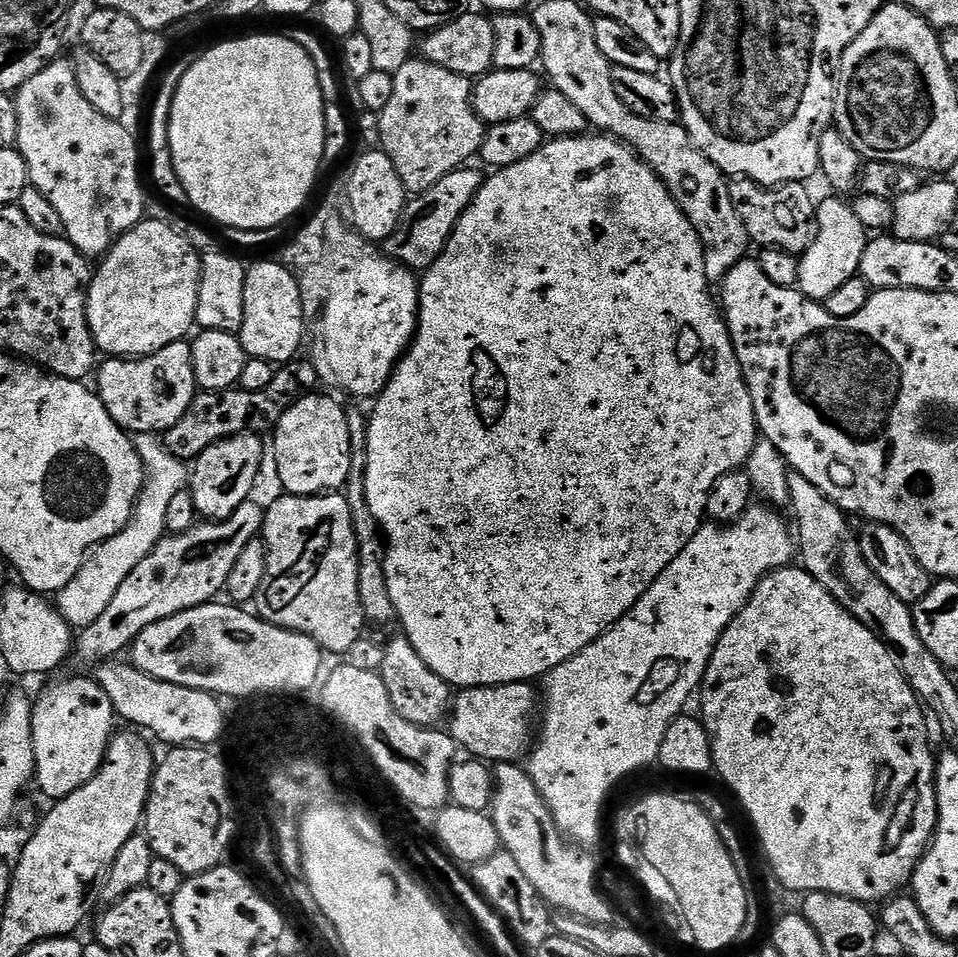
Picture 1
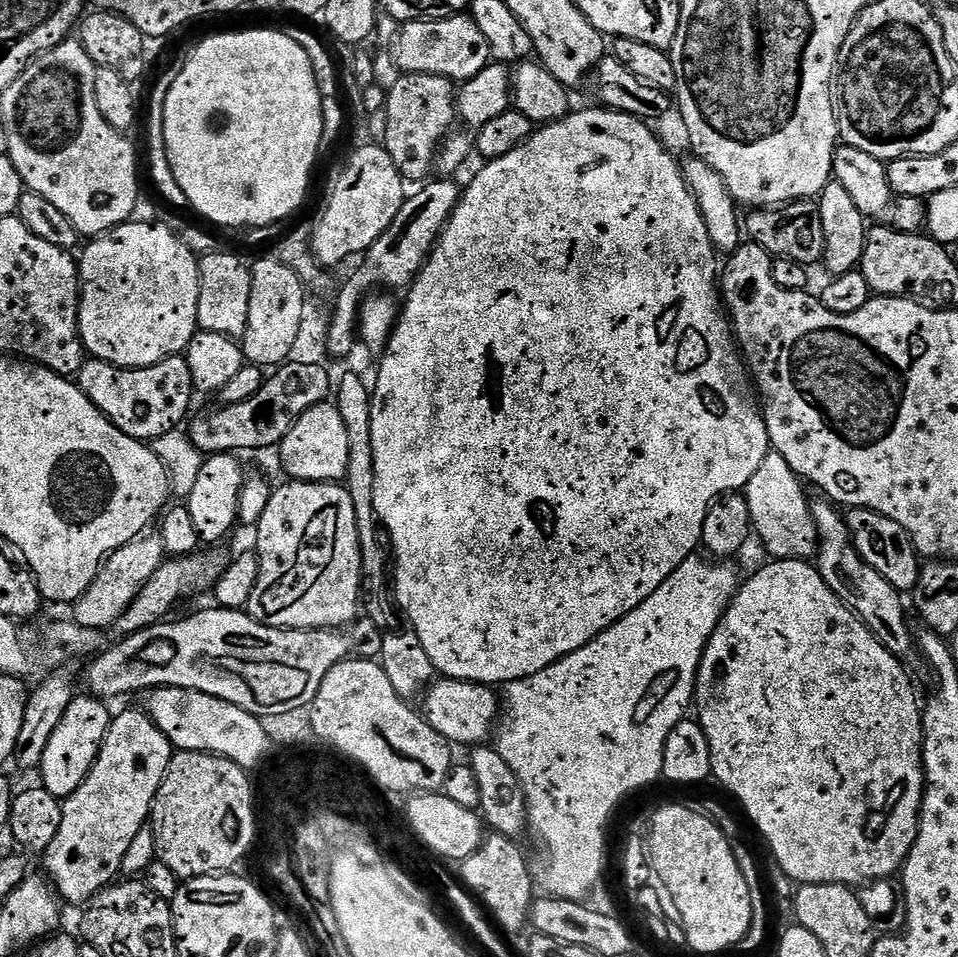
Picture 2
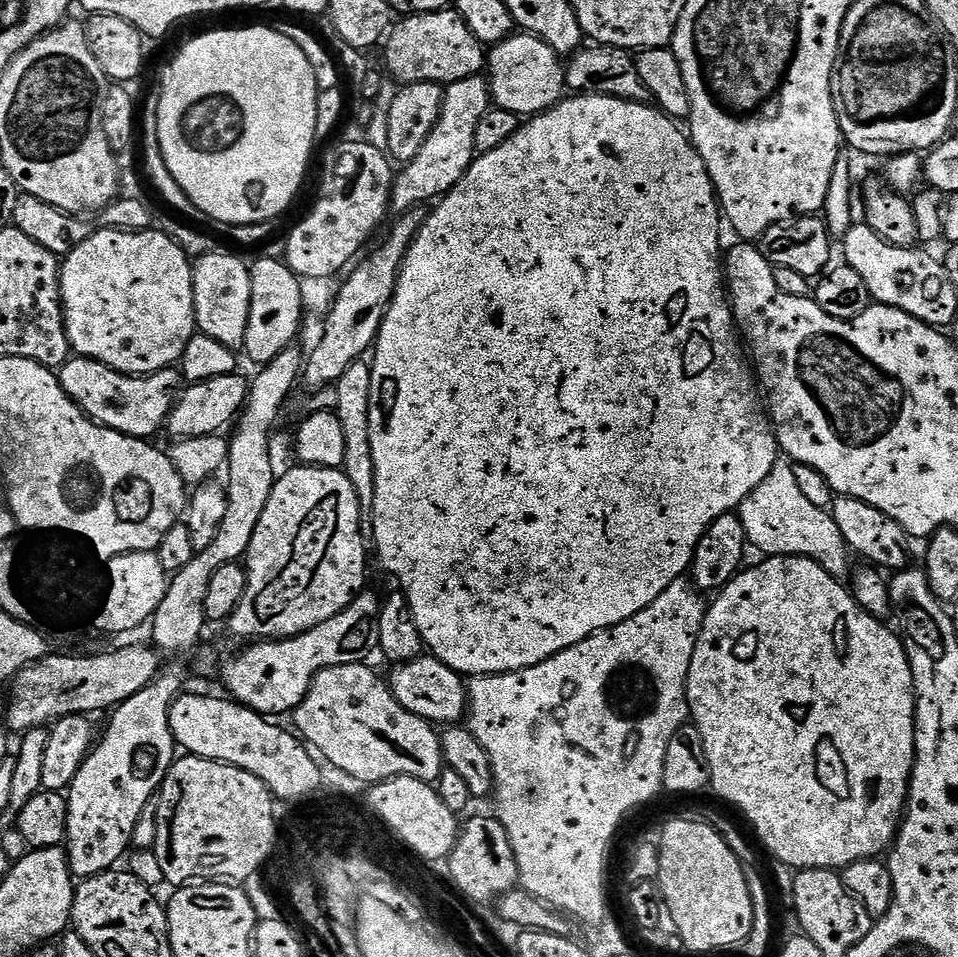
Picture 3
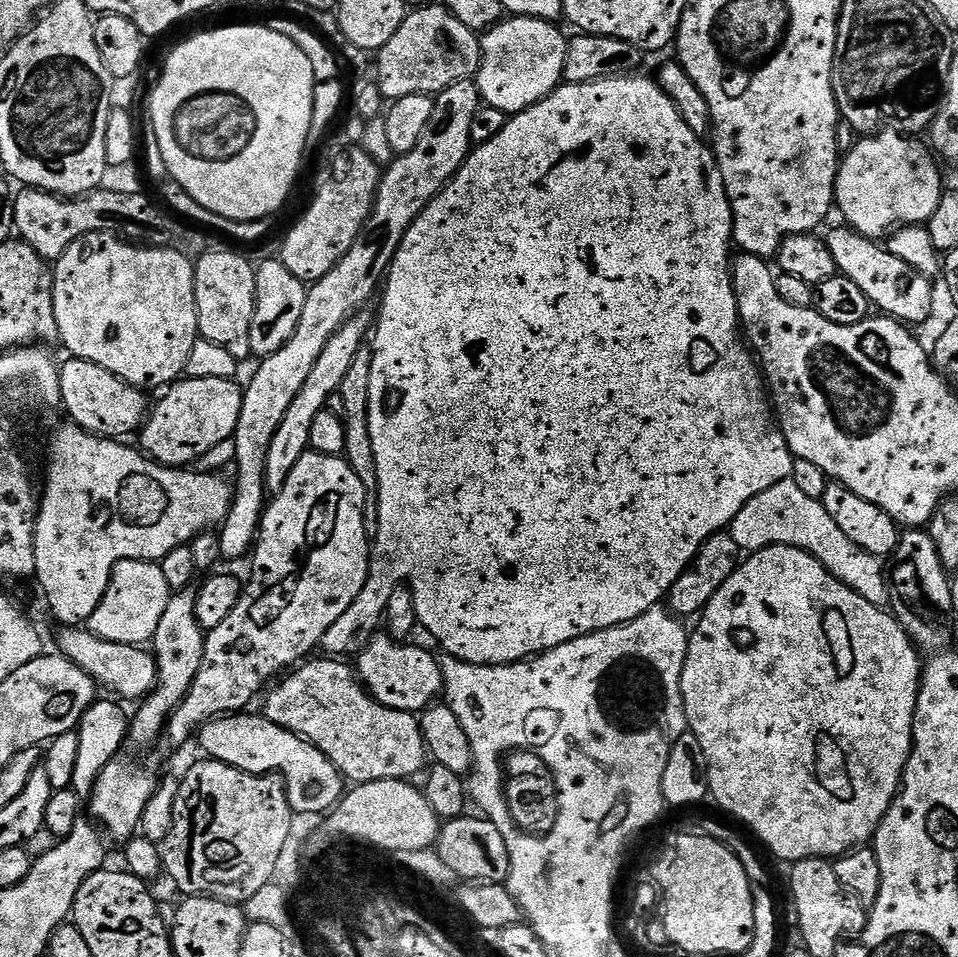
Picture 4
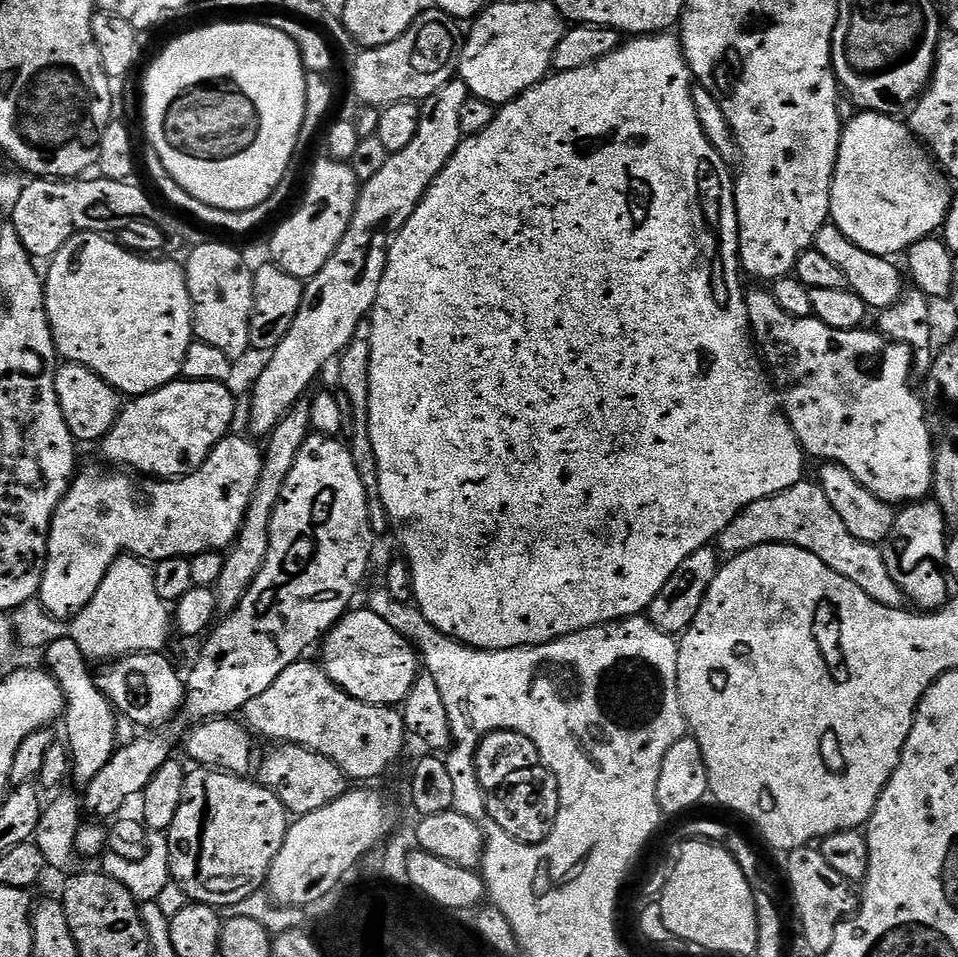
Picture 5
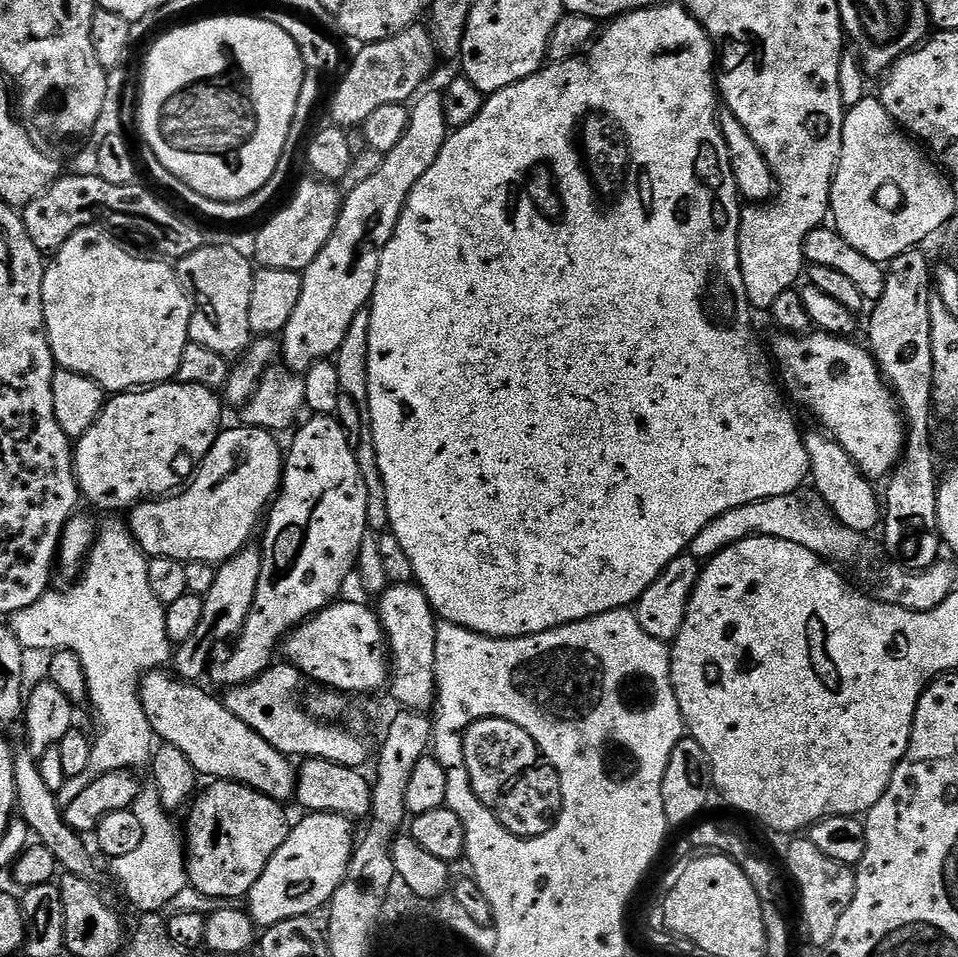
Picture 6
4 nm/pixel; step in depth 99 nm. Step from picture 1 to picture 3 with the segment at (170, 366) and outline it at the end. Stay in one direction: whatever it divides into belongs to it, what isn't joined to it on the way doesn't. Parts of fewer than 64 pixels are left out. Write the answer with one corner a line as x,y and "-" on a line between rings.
76,356
65,362
58,375
66,394
90,419
105,428
141,438
152,438
159,428
161,431
167,425
168,416
182,391
182,376
175,367
149,372
146,376
133,376
116,372
87,356

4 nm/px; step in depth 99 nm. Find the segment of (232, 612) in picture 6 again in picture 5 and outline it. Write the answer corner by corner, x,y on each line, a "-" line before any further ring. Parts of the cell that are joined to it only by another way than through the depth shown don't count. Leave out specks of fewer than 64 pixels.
300,402
287,416
282,417
280,425
267,437
268,448
266,444
262,452
264,465
262,466
262,474
258,478
258,486
250,498
250,506
246,510
244,521
240,523
238,534
226,549
222,578
214,588
217,613
227,614
235,610
242,602
246,590
250,590
254,578
258,578
258,574
266,562
268,527
272,521
276,503
282,494
282,486
286,486
286,478
290,478
294,458
298,458
298,450
302,450
302,442
308,435
310,435
308,404

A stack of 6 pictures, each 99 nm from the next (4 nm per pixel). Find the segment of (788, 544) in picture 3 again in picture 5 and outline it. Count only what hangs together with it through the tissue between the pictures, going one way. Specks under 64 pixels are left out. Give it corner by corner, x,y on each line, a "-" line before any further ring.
808,483
795,484
790,486
790,490
776,492
743,508
720,531
719,551
735,554
763,544
798,546
802,550
810,550
814,558
822,558
822,562
826,562
826,566
830,566
834,574
850,578
850,582
854,582
854,586
859,586
861,590
866,590
866,594
870,594
874,602
882,602
882,606
891,608
905,607
906,601
902,590
898,590
898,582
894,582
894,578
890,578
890,570
886,570
883,551
877,545
862,542
862,538
854,538
854,534
846,530
842,518
838,518
834,506
830,506
819,483

